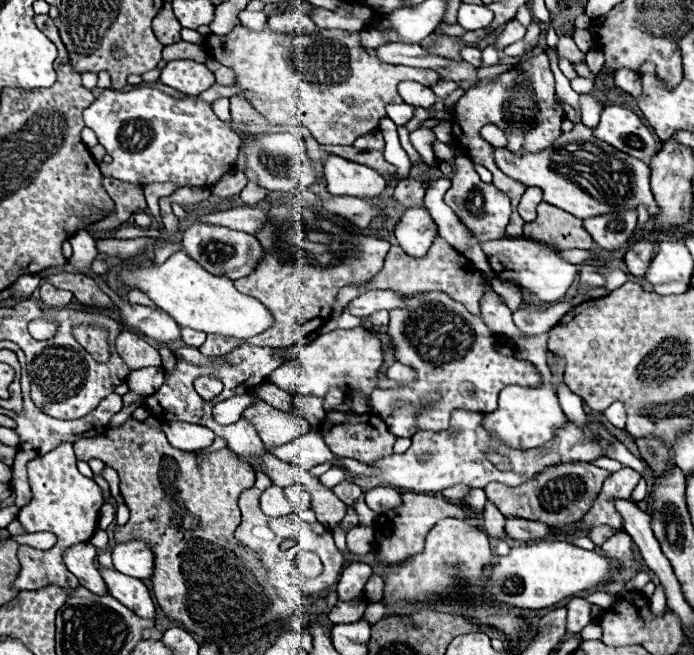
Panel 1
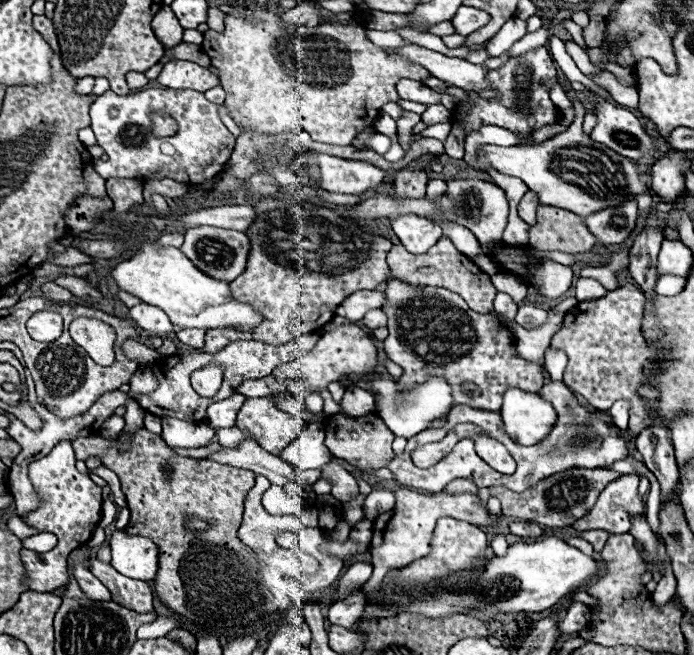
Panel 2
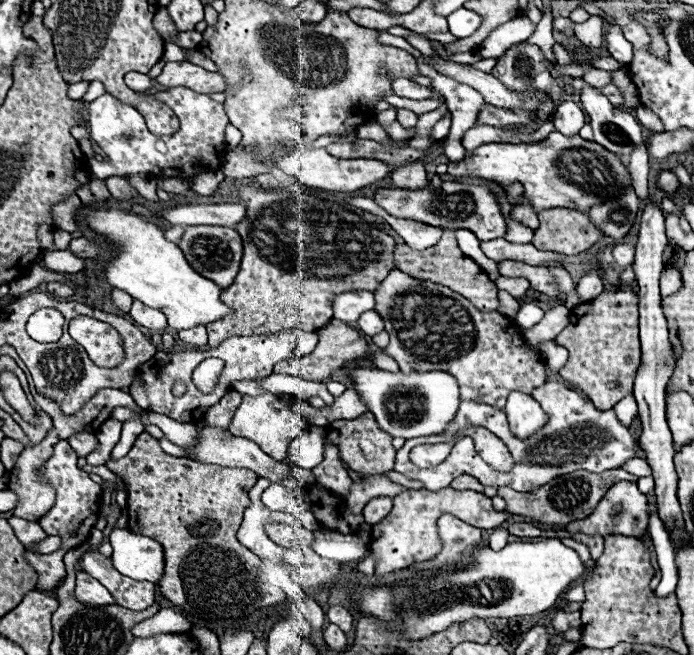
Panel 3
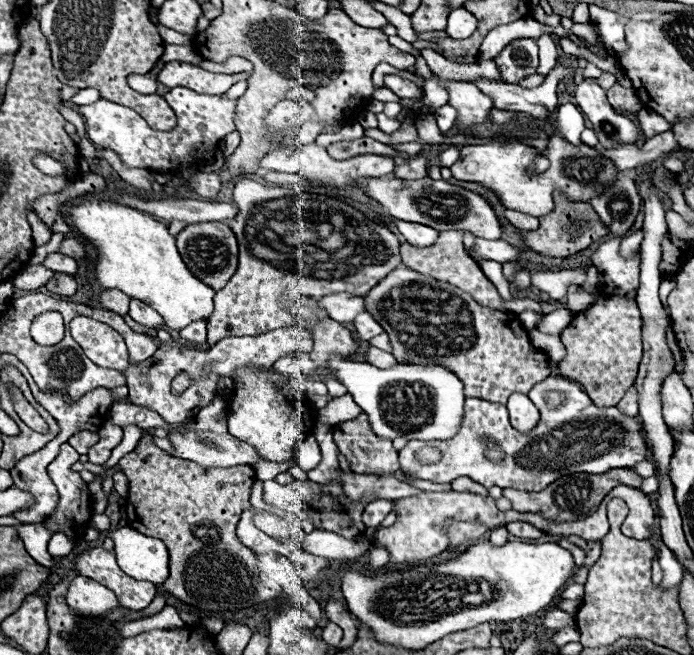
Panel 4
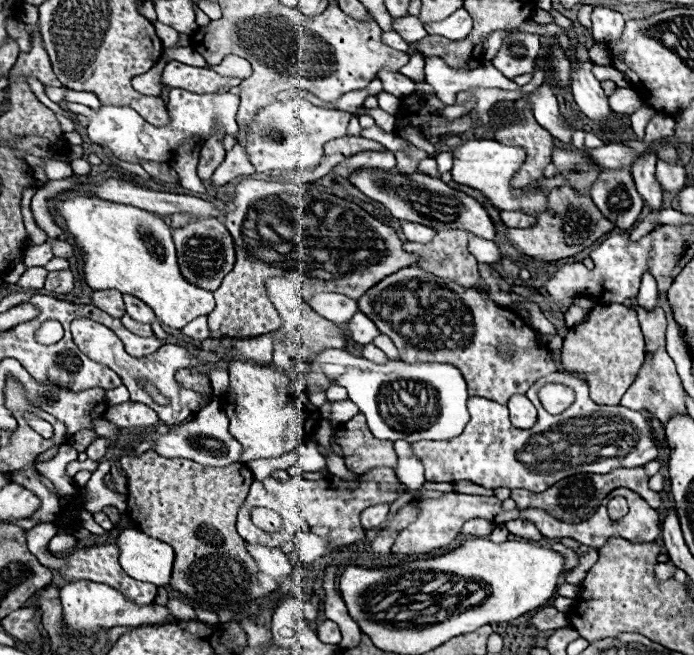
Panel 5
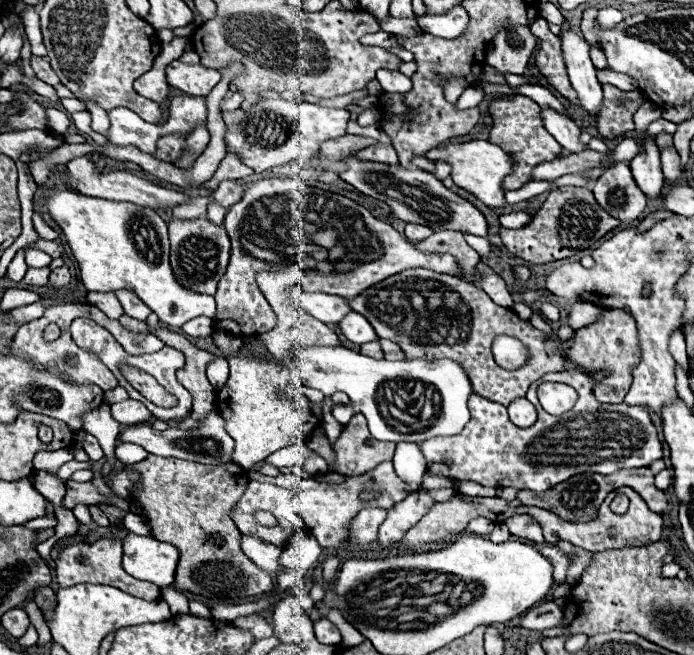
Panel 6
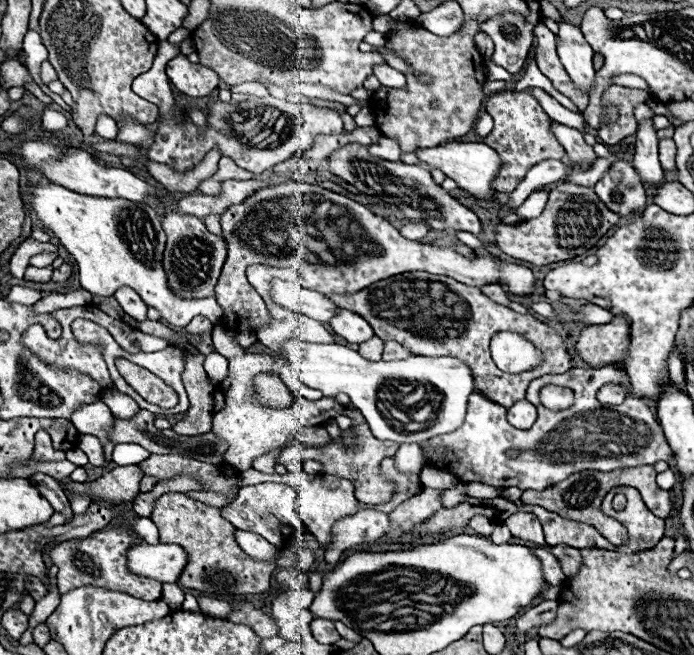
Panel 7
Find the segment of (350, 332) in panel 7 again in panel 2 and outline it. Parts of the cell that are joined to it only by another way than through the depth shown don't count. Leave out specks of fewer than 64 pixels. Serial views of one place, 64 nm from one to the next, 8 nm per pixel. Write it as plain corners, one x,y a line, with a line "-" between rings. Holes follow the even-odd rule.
372,310
372,312
368,312
368,314
362,318
362,324
364,324
368,330
382,328
382,326
386,326
386,314
384,314
382,310

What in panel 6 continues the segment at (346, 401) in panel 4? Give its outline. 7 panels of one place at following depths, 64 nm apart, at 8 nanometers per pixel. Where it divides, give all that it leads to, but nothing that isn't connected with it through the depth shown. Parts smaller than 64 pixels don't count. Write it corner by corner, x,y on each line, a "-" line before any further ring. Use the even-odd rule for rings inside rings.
336,404
336,406
334,406
334,418
336,418
342,426
348,424
354,414
356,414
356,412
354,412
352,406
346,406
346,404

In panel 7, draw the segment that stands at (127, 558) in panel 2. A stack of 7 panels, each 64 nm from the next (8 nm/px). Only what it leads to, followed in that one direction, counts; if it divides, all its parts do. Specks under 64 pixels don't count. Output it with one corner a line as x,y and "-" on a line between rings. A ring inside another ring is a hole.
140,544
128,550
128,568
158,582
178,582
186,564
186,550
176,544

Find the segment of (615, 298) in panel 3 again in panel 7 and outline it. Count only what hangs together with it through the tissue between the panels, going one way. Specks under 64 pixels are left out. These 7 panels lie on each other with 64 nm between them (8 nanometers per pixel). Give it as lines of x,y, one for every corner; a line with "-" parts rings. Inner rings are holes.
614,316
610,324
586,326
576,342
576,352
590,366
614,364
624,368
624,352
630,344
630,326
624,318
-
604,386
598,390
598,400
602,404
622,404
626,398
626,390
620,386

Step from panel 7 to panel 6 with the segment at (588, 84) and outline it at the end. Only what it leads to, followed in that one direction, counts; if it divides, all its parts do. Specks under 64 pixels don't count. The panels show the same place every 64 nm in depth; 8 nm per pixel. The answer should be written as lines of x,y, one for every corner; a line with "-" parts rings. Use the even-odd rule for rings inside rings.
562,30
562,56
568,68
570,82
582,100
588,114
598,114
602,104
602,88
596,78
596,68
590,60
590,44
574,30

